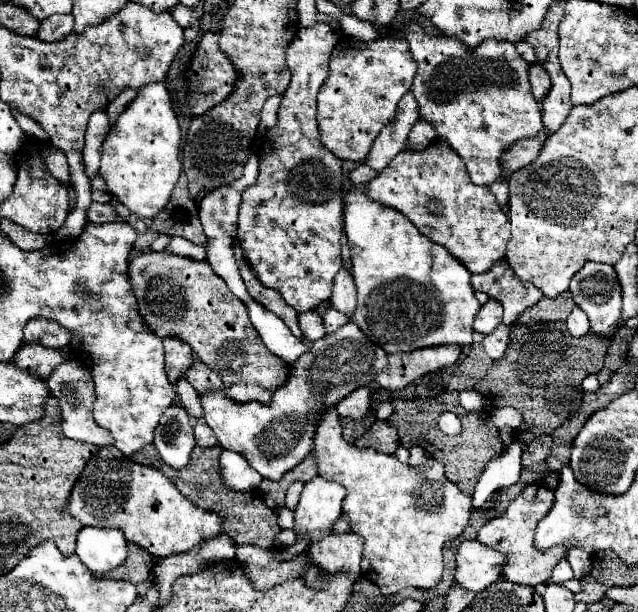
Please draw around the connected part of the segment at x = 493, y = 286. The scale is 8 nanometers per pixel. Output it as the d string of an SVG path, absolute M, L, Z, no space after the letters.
M500 260L484 274L472 276L472 288L486 292L490 298L502 302L504 324L516 322L516 318L530 306L534 306L544 294L534 286L518 280L506 260Z

